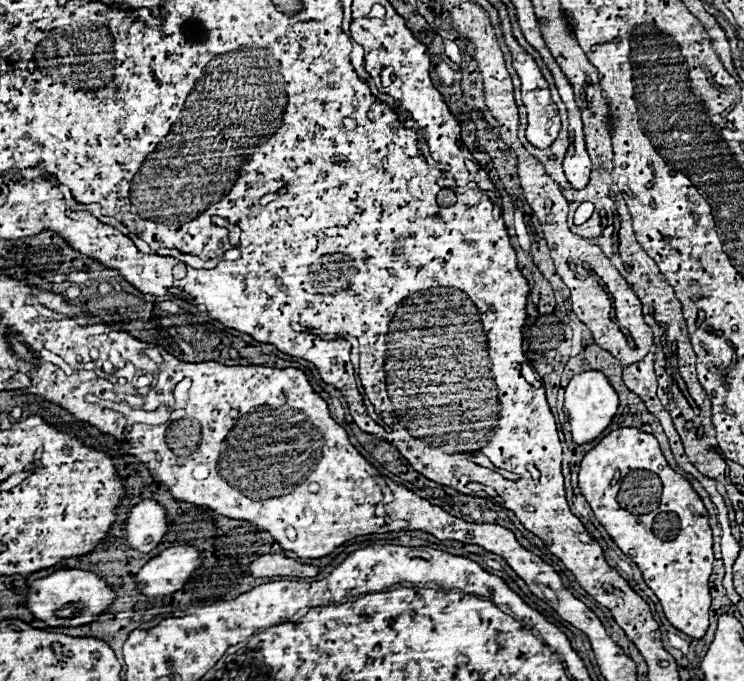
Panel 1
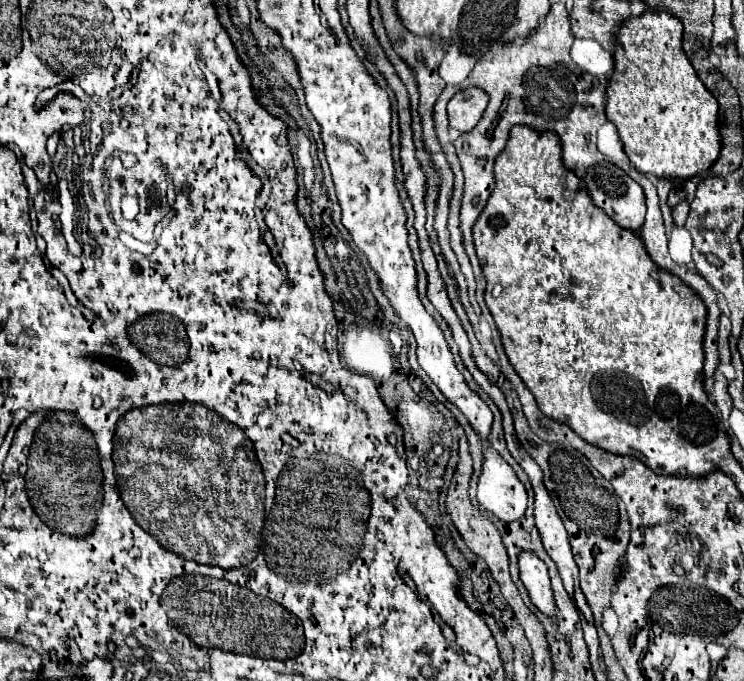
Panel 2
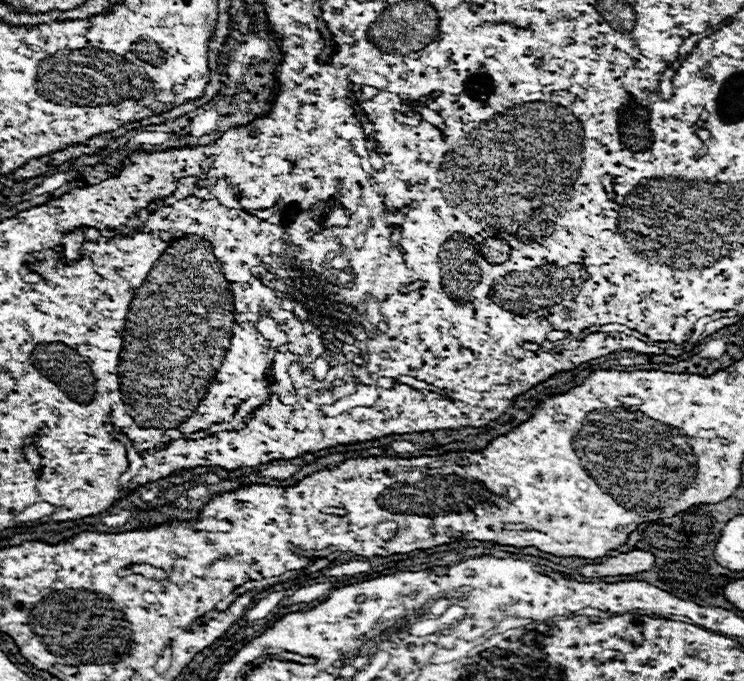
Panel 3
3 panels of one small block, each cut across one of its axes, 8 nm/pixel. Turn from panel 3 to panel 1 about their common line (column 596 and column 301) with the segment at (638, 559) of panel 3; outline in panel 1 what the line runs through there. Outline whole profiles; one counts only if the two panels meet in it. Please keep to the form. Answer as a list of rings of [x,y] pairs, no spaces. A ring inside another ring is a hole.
[[[266,554],[262,558],[256,558],[250,564],[250,572],[256,578],[264,578],[264,576],[300,576],[300,578],[308,578],[308,576],[318,576],[320,568],[300,564],[300,562],[296,562],[292,558],[286,558],[286,556],[280,556],[280,554]]]

